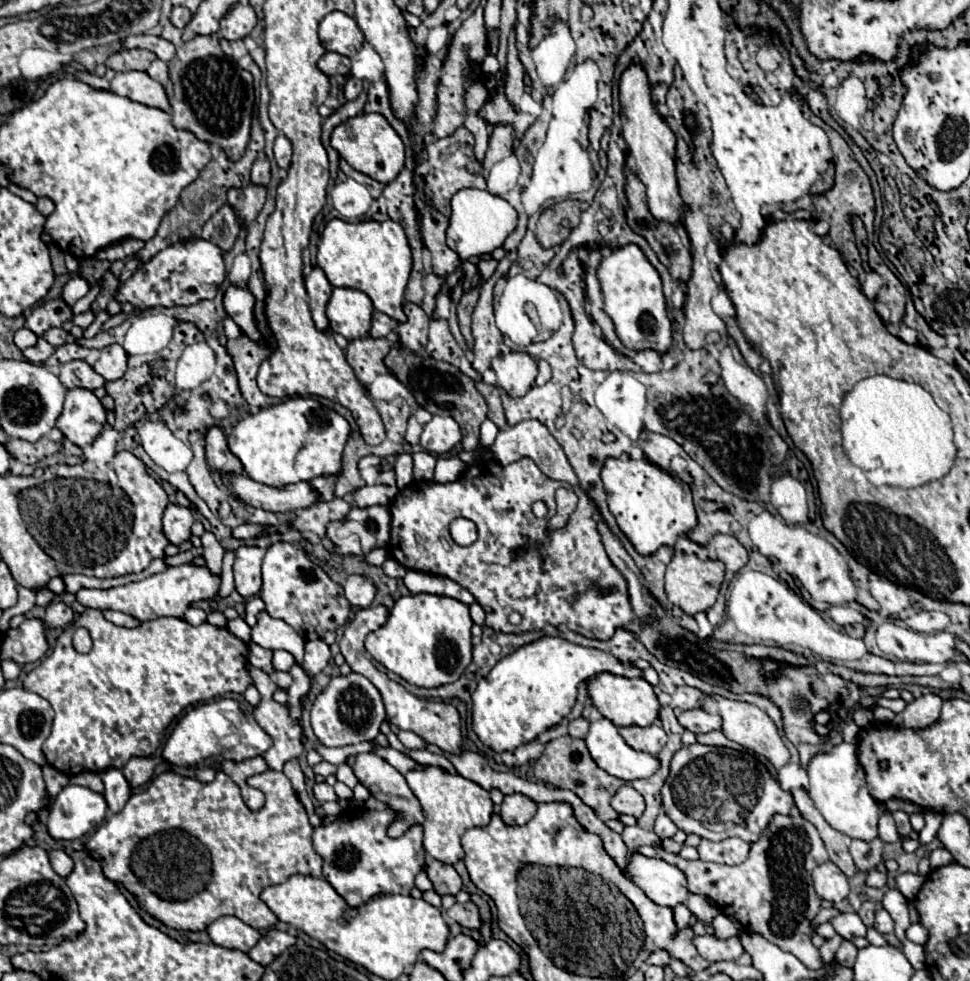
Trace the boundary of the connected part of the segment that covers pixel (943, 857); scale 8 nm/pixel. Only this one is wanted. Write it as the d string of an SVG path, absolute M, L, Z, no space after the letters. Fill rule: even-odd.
M937 848L937 850L933 850L931 856L929 856L931 868L939 868L941 864L949 864L949 860L953 860L953 856L951 856L945 848Z

